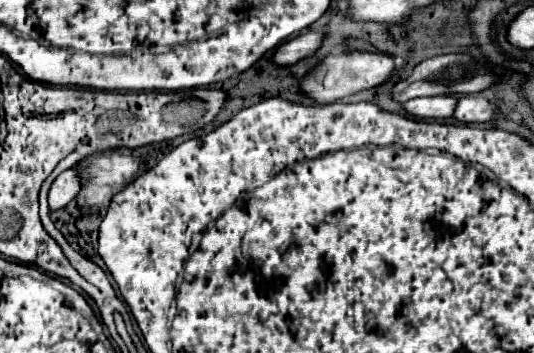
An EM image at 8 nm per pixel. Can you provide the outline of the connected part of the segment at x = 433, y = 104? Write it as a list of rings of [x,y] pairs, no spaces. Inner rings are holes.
[[[438,95],[438,97],[422,97],[404,103],[404,109],[416,119],[450,119],[456,107],[456,97]]]

